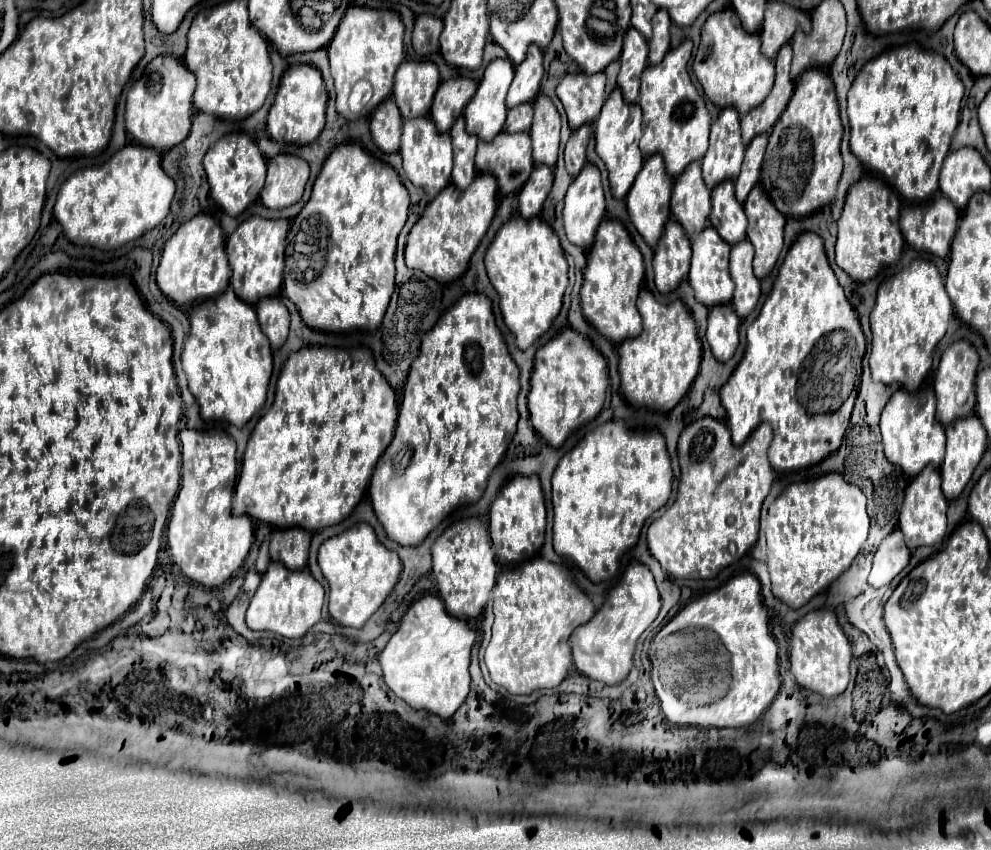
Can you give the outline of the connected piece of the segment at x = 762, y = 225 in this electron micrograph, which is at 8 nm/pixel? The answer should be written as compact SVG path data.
M759 186L749 192L743 206L749 216L747 238L755 248L753 272L757 278L765 278L775 266L777 256L783 248L785 216L771 204L767 194Z

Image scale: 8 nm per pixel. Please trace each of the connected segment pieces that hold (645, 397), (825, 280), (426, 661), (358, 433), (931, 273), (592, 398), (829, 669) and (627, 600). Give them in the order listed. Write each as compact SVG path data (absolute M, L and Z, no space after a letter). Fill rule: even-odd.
M641 290L637 298L637 310L643 316L643 332L635 338L627 338L619 346L619 374L621 392L633 406L651 406L659 412L669 412L687 392L695 380L701 364L701 340L697 336L697 324L683 300L661 304L649 290Z
M803 232L789 248L757 320L747 330L743 360L719 390L733 444L743 444L757 424L769 422L773 426L771 466L775 470L799 470L821 462L841 446L861 380L863 354L865 336L859 318L827 262L823 240L815 232Z
M425 594L401 618L399 630L381 652L381 668L387 686L397 698L415 710L429 710L441 718L451 718L465 702L471 686L469 658L475 632L465 620L447 614L441 598Z
M361 345L358 347L362 347L362 350L361 348L357 348L358 351L353 351L351 349L327 348L327 346L303 346L287 358L287 362L283 364L283 370L279 374L279 380L277 380L275 400L273 400L271 408L259 418L257 426L253 428L253 432L249 436L249 442L247 442L247 450L243 454L241 474L239 474L239 480L237 480L237 486L235 486L235 496L233 496L233 512L235 514L249 514L249 516L255 516L263 522L269 522L269 524L277 526L277 528L303 526L307 530L319 530L319 528L333 526L333 524L341 522L357 506L357 502L363 496L363 490L369 484L369 478L373 474L373 468L375 468L379 456L383 454L383 450L393 440L395 420L397 420L397 402L395 402L393 388L383 378L383 374L377 370L375 358L371 356L371 350Z
M913 260L909 268L885 278L877 290L877 304L871 312L871 356L869 366L875 382L897 382L909 392L917 390L931 370L931 356L937 342L945 336L953 304L943 288L937 266L929 260Z
M573 328L559 332L535 354L531 390L527 396L533 428L543 436L543 440L547 440L547 444L559 448L571 430L591 422L601 412L607 384L607 360L591 344L591 340Z
M821 608L805 614L795 626L791 628L791 672L795 680L821 696L833 698L845 692L849 684L849 664L851 664L851 642L847 640L843 628L839 626L835 612Z
M633 560L625 568L617 586L613 586L609 590L607 600L595 612L595 616L589 622L575 628L575 632L571 634L569 644L571 644L575 668L581 674L585 674L593 680L605 682L609 686L625 680L629 670L633 668L633 652L635 652L637 638L657 618L659 608L661 608L659 592L657 592L651 570L645 564Z

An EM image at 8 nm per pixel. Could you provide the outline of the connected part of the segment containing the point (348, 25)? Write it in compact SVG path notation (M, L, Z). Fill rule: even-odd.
M349 6L335 36L329 44L329 60L331 60L331 74L335 80L337 92L337 112L347 120L357 120L361 114L353 114L347 106L349 92L357 84L368 82L373 92L371 102L363 114L371 114L379 102L383 102L393 88L393 74L397 66L405 60L403 50L403 22L397 12L393 10L375 10L367 6Z

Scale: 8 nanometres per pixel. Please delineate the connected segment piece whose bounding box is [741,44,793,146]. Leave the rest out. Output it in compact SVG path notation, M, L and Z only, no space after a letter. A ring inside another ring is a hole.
M785 44L777 58L777 78L775 78L775 86L769 92L769 96L753 110L749 110L743 118L741 118L741 134L743 134L743 144L747 146L751 142L753 136L757 136L759 132L771 132L773 124L779 120L779 116L783 114L791 94L793 94L793 80L789 76L789 66L791 66L791 54L793 48L791 44Z

